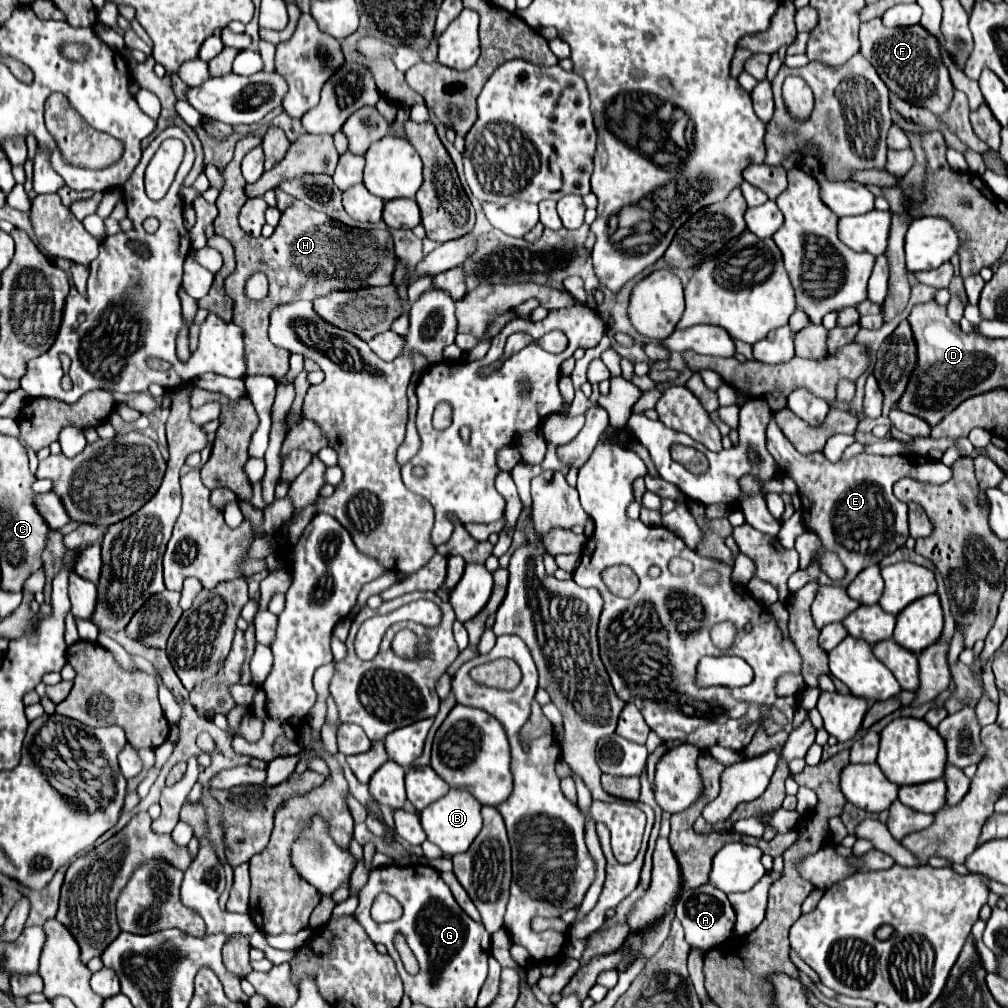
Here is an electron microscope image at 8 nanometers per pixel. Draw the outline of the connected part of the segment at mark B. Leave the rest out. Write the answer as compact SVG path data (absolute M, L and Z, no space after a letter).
M450 789L444 797L440 797L438 801L434 801L432 805L428 805L422 813L420 813L420 823L428 835L428 839L438 845L442 849L442 853L446 855L456 855L456 853L464 853L472 841L476 839L476 835L482 829L482 813L480 813L482 805L464 789Z

